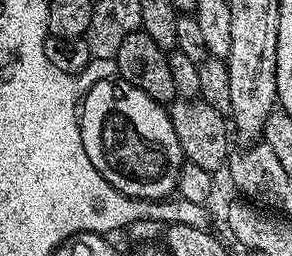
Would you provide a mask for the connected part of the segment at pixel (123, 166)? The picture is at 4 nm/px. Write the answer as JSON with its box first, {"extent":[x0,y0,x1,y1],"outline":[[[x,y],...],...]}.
{"extent":[79,77,185,200],"outline":[[[100,77],[98,81],[92,84],[88,94],[86,91],[82,95],[79,112],[81,140],[85,144],[85,152],[89,152],[89,160],[93,160],[93,168],[97,168],[103,179],[117,188],[117,192],[130,198],[166,200],[172,197],[176,193],[185,159],[181,140],[177,140],[177,132],[173,132],[168,107],[145,96],[141,88],[128,82],[105,77]]]}

